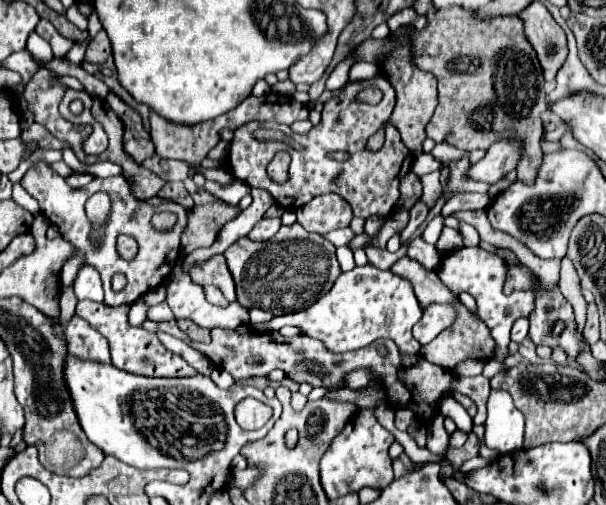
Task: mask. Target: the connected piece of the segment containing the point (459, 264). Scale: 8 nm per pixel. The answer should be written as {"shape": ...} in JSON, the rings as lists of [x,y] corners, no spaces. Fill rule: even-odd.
{"shape":[[[463,246],[463,248],[457,248],[457,250],[445,252],[443,260],[437,268],[437,276],[441,278],[441,282],[455,296],[459,296],[461,292],[469,292],[477,300],[479,316],[487,324],[487,328],[491,332],[491,338],[495,340],[495,346],[497,346],[497,352],[493,354],[493,360],[503,362],[507,358],[511,326],[519,318],[529,318],[529,314],[533,312],[533,306],[535,306],[535,294],[531,290],[519,290],[519,292],[511,292],[509,296],[505,296],[505,292],[503,292],[505,278],[507,278],[505,262],[499,260],[499,256],[495,256],[491,252],[477,250],[477,248],[465,248]]]}

